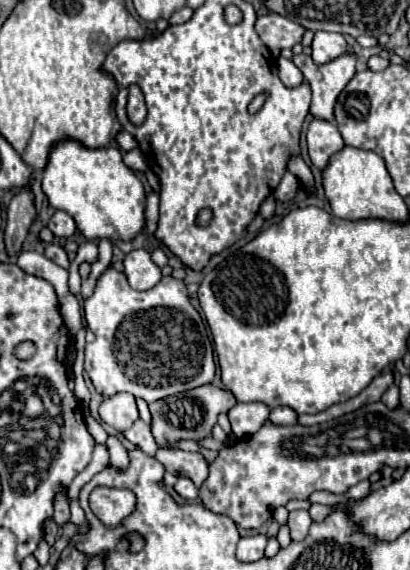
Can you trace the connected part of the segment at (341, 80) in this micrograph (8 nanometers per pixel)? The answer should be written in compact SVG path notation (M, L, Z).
M344 53L338 59L316 65L308 55L294 55L294 65L302 69L304 79L312 87L312 107L310 113L314 117L332 121L332 109L340 95L340 91L348 85L348 81L356 73L356 55Z

